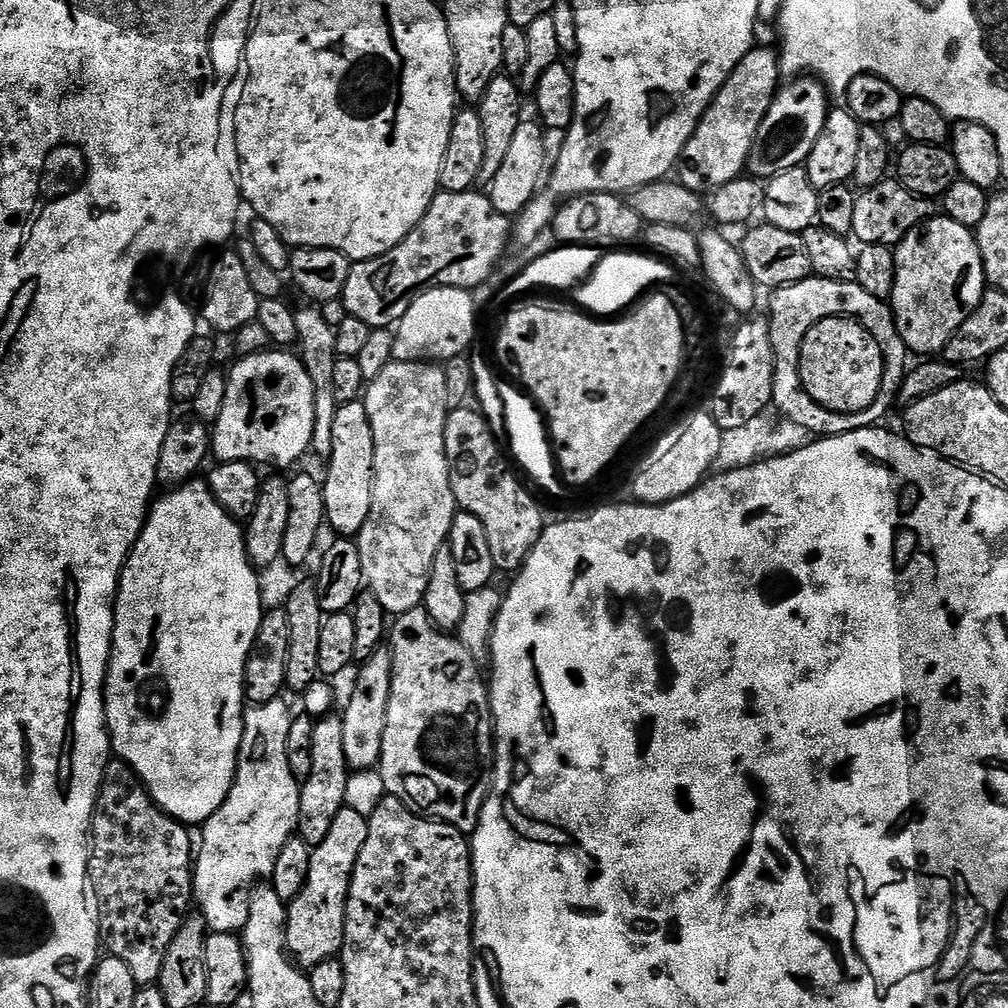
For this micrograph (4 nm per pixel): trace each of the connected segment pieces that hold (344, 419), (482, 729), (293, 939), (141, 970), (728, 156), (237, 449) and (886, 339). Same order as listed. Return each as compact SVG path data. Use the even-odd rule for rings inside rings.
M362 402L341 404L334 414L334 446L326 457L328 473L322 476L324 486L324 514L329 529L336 531L340 538L359 536L362 526L366 526L366 518L370 518L370 506L374 498L374 430L370 430L370 418L366 414L366 406Z
M421 606L404 612L395 617L390 624L390 651L392 653L392 681L390 682L390 706L386 706L386 734L382 734L382 754L378 771L385 783L387 795L401 800L411 812L417 812L419 816L426 816L430 820L441 820L443 824L454 826L465 834L475 832L480 824L482 806L486 802L489 792L492 790L492 774L496 763L496 741L492 727L492 701L488 698L489 685L480 677L481 665L476 664L466 646L455 635L441 632L432 619L428 617L428 611Z
M345 806L330 825L330 834L326 834L326 839L312 848L306 886L302 886L302 894L287 905L288 955L301 969L310 970L318 966L318 962L326 962L340 955L340 947L344 944L348 891L358 854L362 854L362 846L366 846L367 833L368 817Z
M109 759L104 781L100 783L100 797L96 799L96 814L92 817L88 883L98 913L103 951L126 962L137 986L152 986L159 981L162 962L166 962L166 950L170 950L174 934L178 934L194 904L194 836L188 832L191 831L185 825L166 815L152 801L151 794L125 760Z
M752 47L746 58L738 62L728 81L702 114L690 142L686 142L682 150L678 180L692 192L710 194L715 188L726 186L728 182L745 175L748 155L756 141L758 128L762 126L762 118L766 118L772 99L782 84L779 55L773 49L771 52L760 47Z
M269 350L237 359L235 362L237 364L233 366L232 372L227 373L228 389L226 402L222 402L222 414L218 414L211 429L211 455L220 462L261 462L267 456L309 455L314 434L314 382L310 382L310 374L299 355L292 350Z
M812 276L797 284L775 289L771 296L772 301L766 309L770 326L770 342L774 346L774 386L771 407L777 408L785 421L798 423L804 429L812 431L816 438L837 436L859 428L879 425L883 421L880 419L891 410L892 403L894 405L897 403L900 387L906 369L909 367L908 359L910 359L908 348L898 334L896 316L891 307L885 301L866 294L866 290L862 290L862 286L858 283L834 282L824 280L820 276ZM827 316L855 317L868 328L884 352L884 387L874 404L861 413L832 413L830 410L823 409L818 402L812 401L807 396L799 380L799 350L802 349L803 338L815 323L826 319Z

